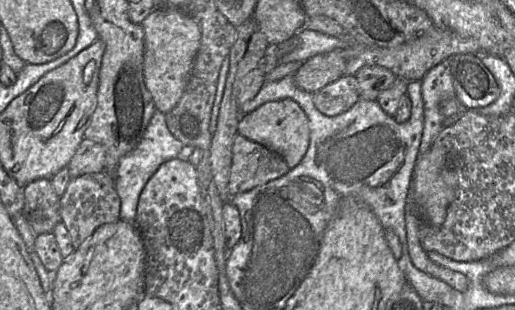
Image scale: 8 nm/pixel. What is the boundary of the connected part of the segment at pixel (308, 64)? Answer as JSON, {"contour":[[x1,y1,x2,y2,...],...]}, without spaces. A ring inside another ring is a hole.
{"contour":[[343,49,318,54,305,62,294,75,295,84,302,90,315,93,345,74]]}

